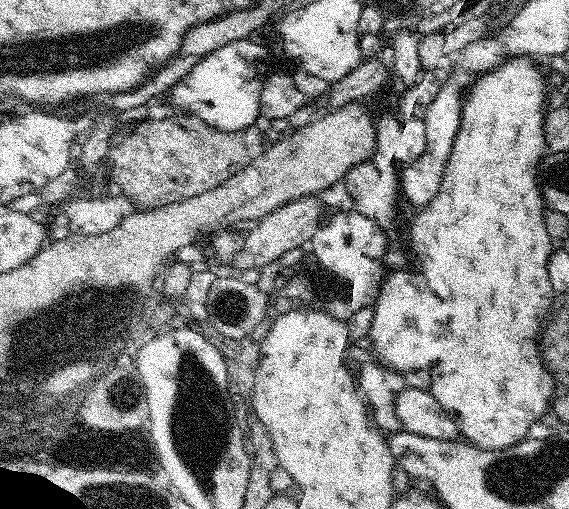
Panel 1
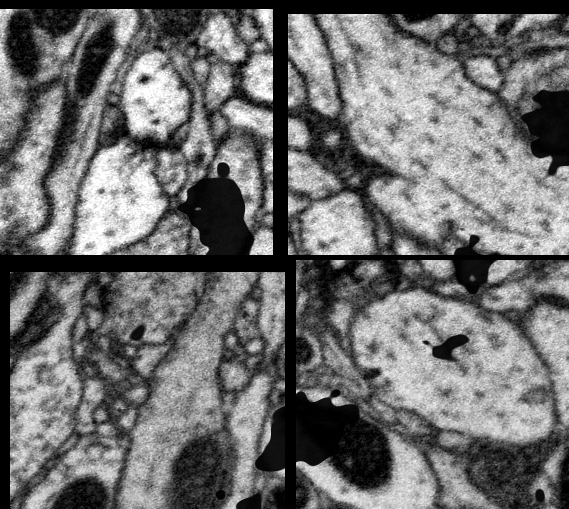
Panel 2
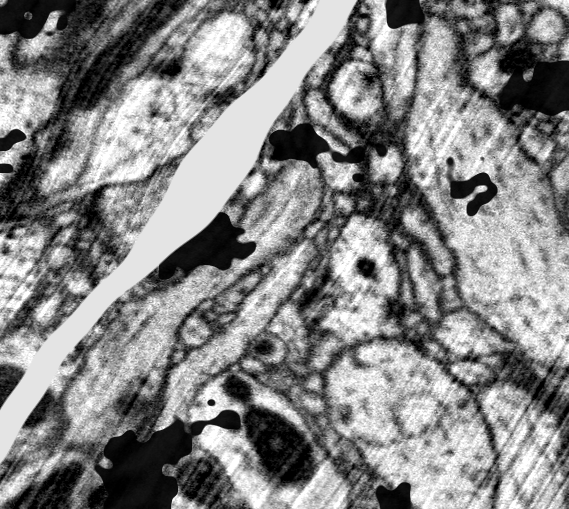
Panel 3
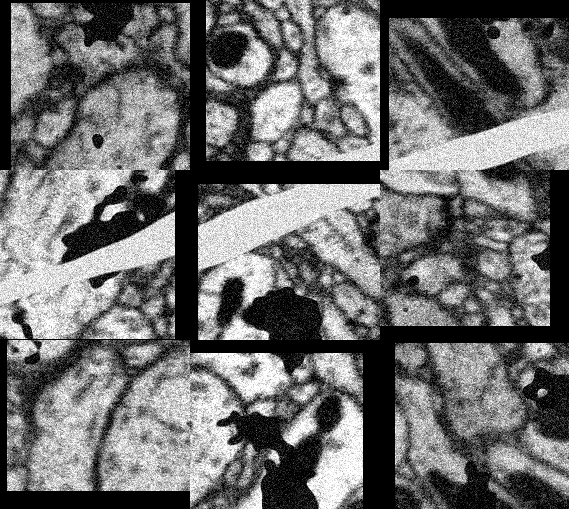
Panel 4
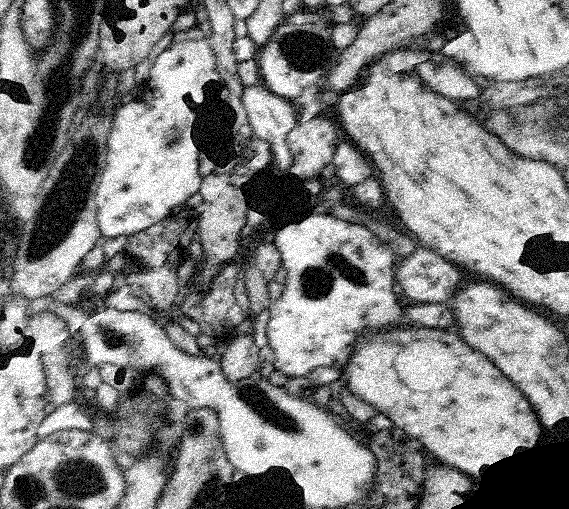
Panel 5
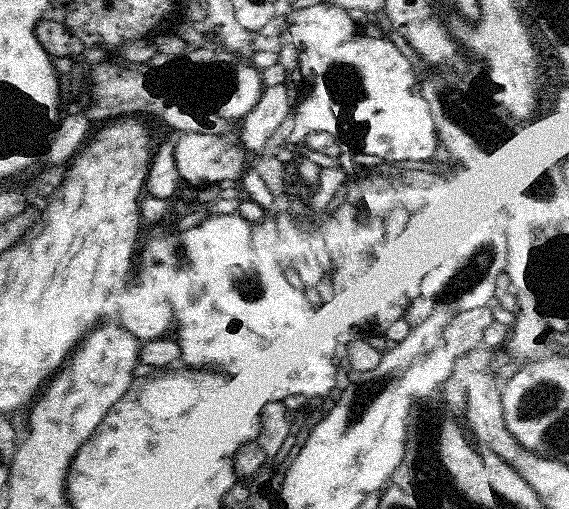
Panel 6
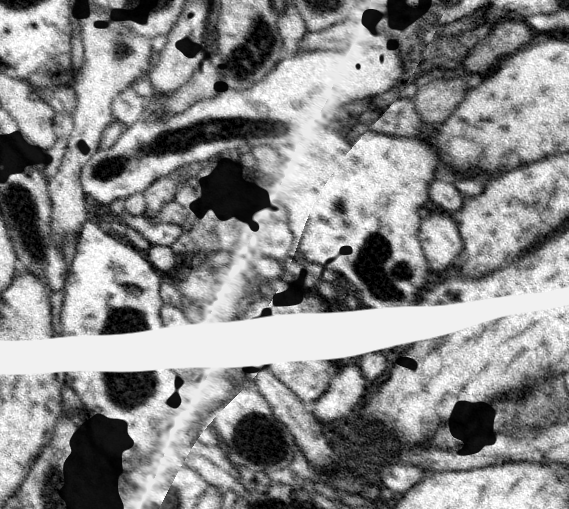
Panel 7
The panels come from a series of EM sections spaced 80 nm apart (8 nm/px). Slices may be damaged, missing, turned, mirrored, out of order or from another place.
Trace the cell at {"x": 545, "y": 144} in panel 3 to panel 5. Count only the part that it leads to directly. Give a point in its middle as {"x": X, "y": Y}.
{"x": 444, "y": 80}

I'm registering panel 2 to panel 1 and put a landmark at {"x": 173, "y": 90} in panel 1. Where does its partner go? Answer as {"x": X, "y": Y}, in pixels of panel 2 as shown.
{"x": 85, "y": 237}

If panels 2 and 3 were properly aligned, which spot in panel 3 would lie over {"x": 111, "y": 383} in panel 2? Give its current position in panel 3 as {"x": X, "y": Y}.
{"x": 66, "y": 289}

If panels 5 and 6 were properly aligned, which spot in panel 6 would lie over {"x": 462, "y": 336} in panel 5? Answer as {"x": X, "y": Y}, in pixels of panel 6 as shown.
{"x": 124, "y": 381}

